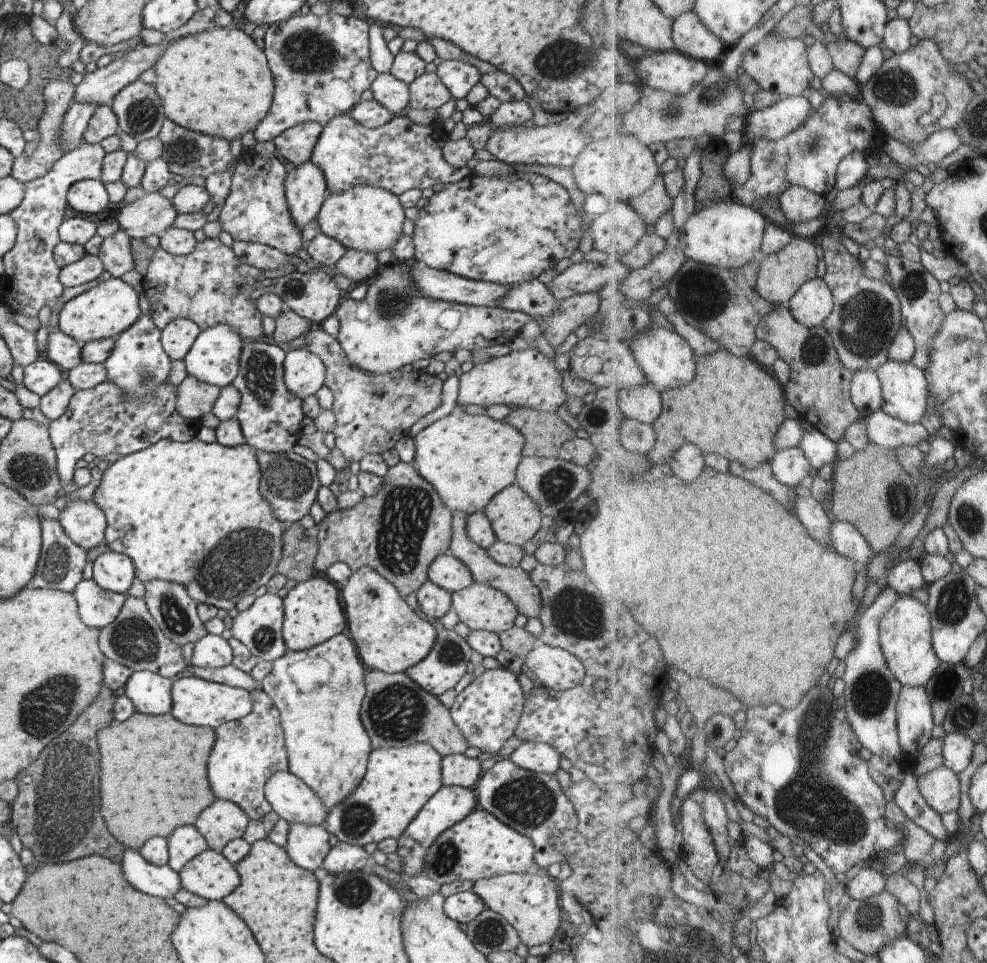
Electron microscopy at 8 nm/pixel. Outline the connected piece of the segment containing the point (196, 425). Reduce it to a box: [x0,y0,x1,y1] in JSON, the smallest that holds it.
[48,380,201,498]

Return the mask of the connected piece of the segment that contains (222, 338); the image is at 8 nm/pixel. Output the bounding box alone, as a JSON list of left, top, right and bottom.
[183,323,244,387]

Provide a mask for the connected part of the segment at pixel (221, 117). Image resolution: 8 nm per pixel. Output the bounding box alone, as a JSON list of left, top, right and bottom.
[153,27,275,142]

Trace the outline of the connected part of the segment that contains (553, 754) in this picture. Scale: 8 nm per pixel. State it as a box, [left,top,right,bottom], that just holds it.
[509,741,562,775]

